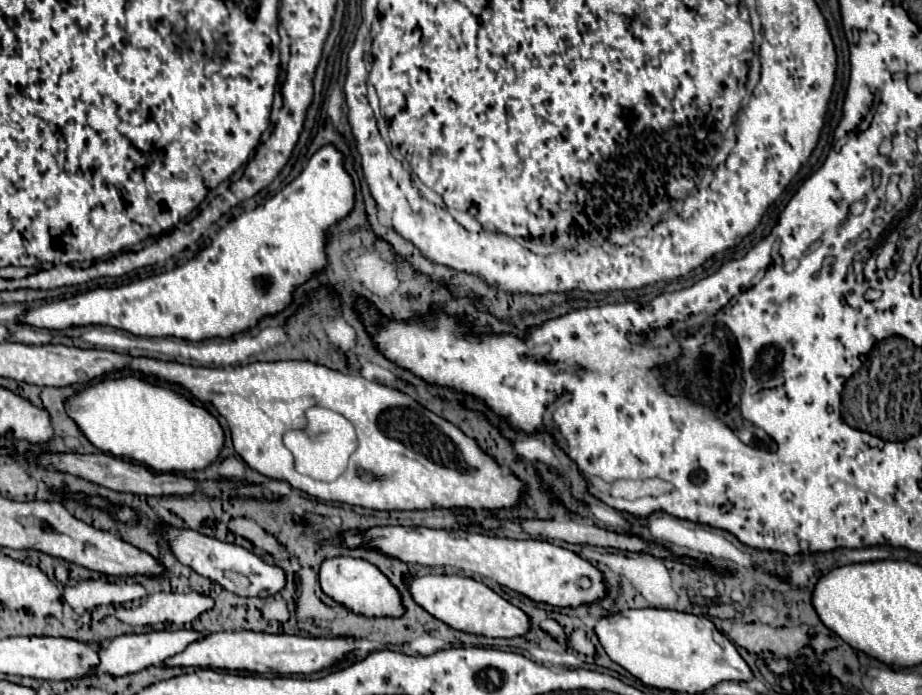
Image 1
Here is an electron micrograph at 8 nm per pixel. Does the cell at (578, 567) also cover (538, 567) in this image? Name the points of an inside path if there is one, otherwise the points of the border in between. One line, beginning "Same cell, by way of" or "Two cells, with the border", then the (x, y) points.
Same cell, by way of (558, 566)

